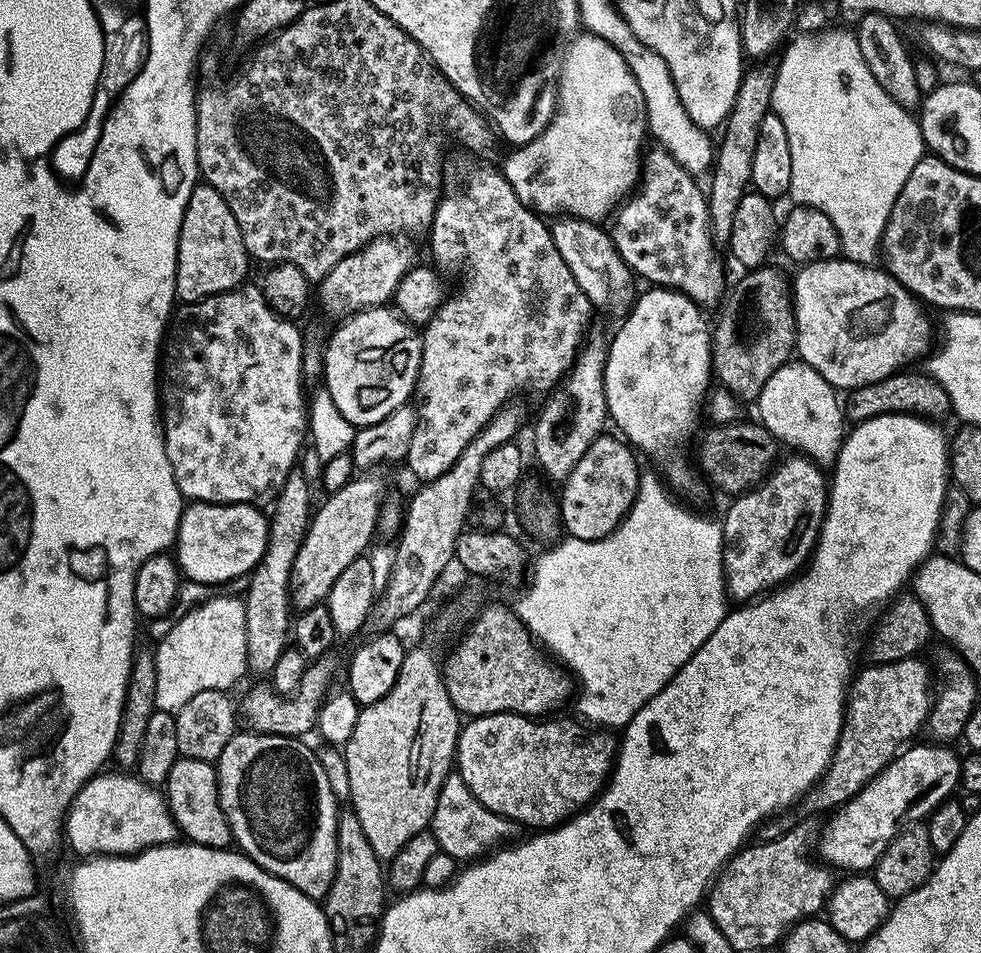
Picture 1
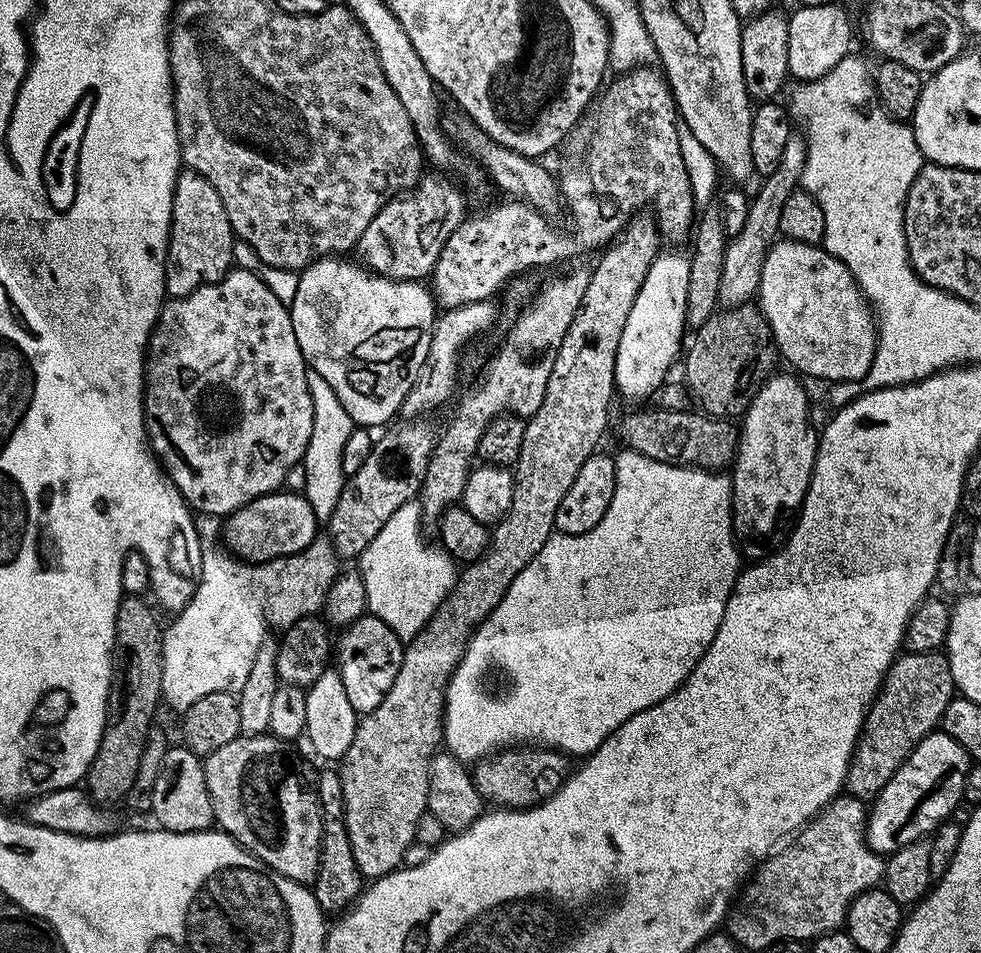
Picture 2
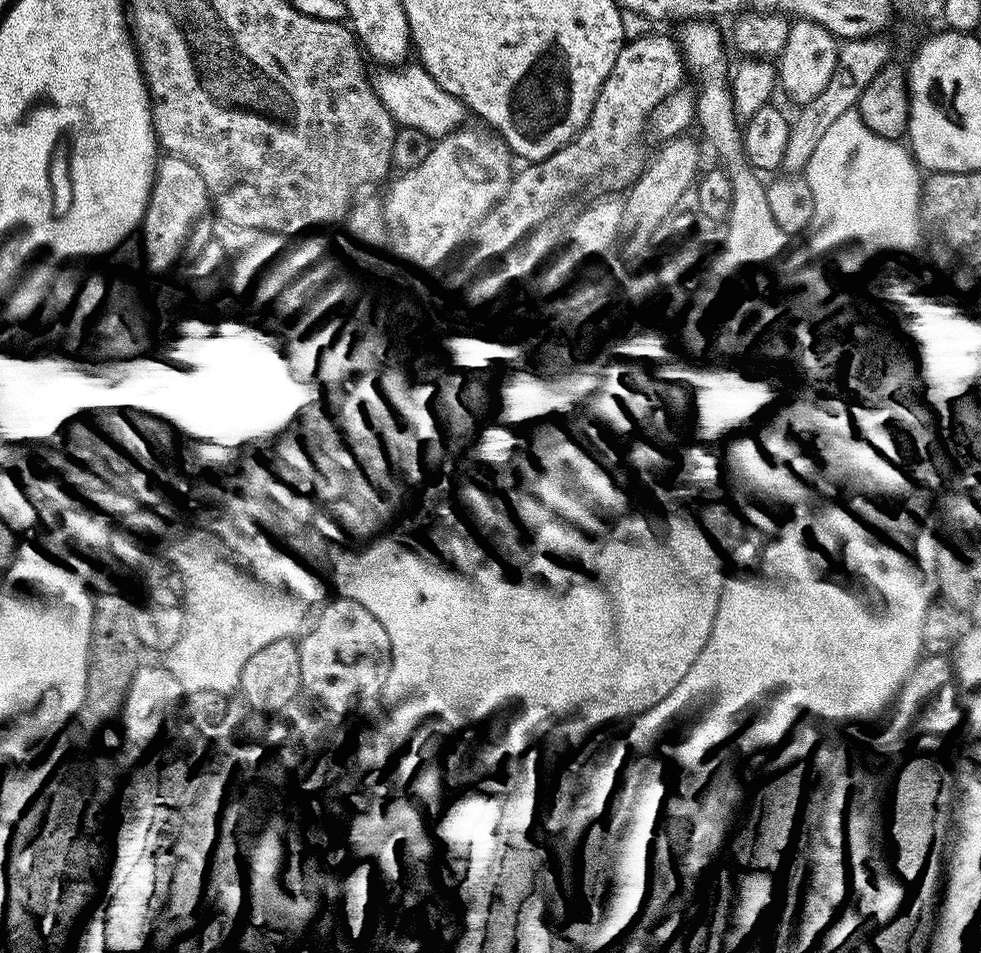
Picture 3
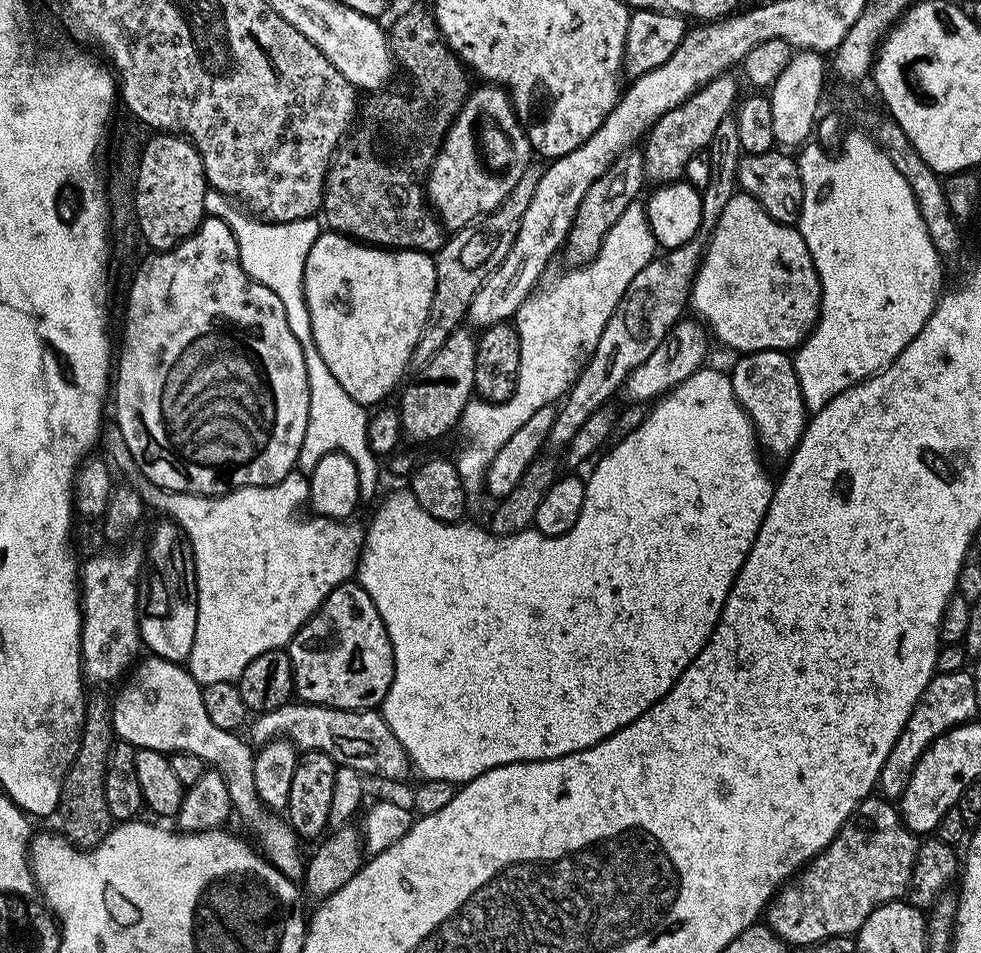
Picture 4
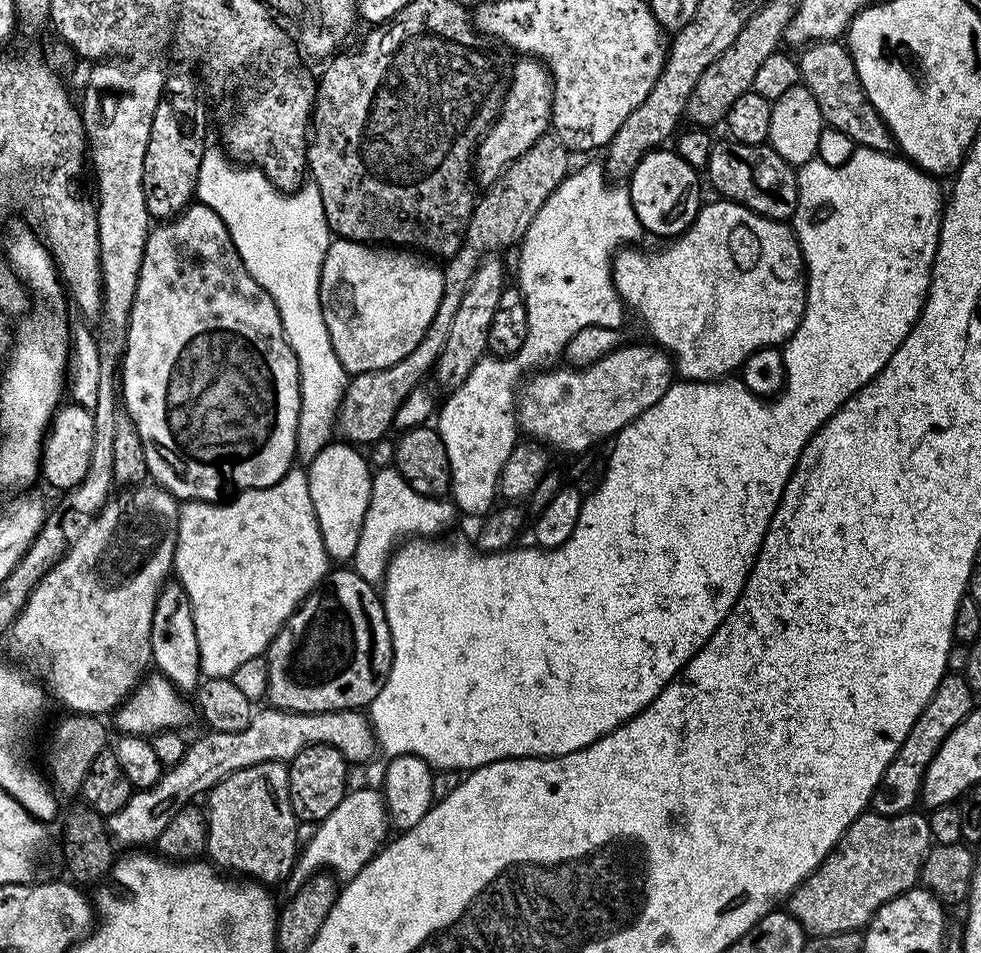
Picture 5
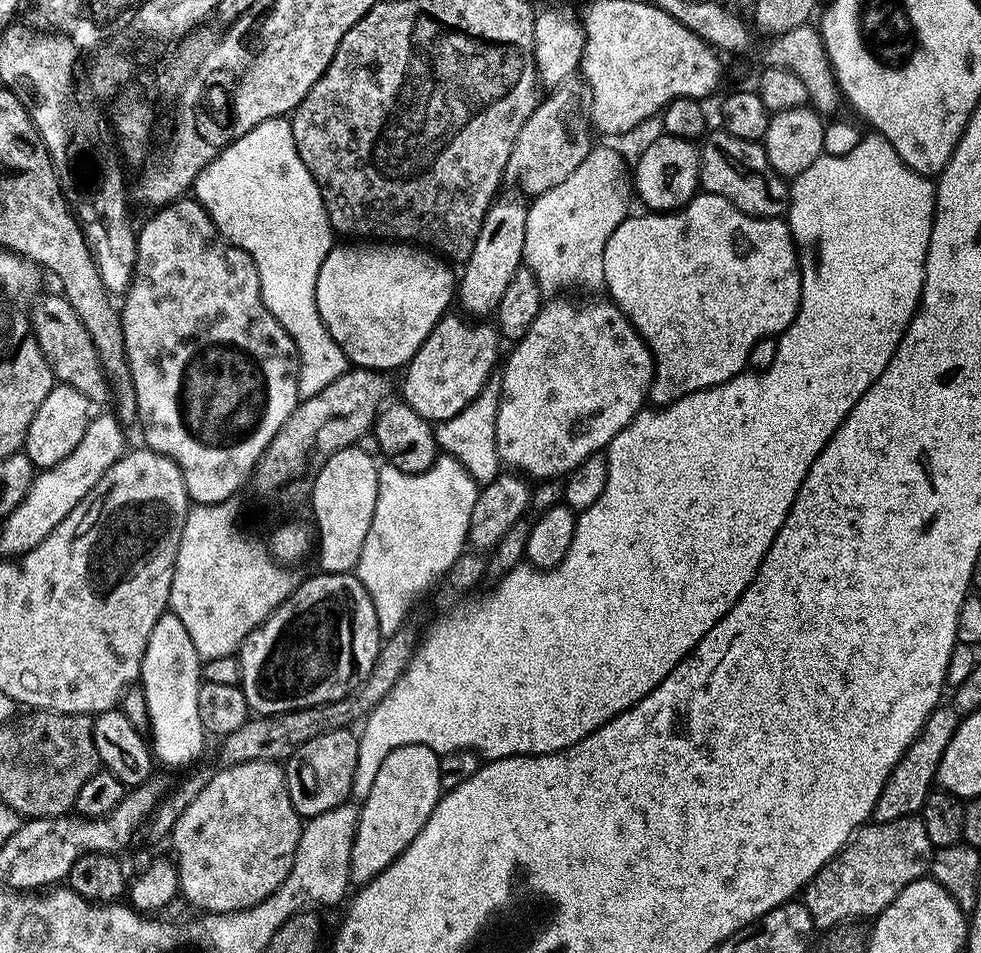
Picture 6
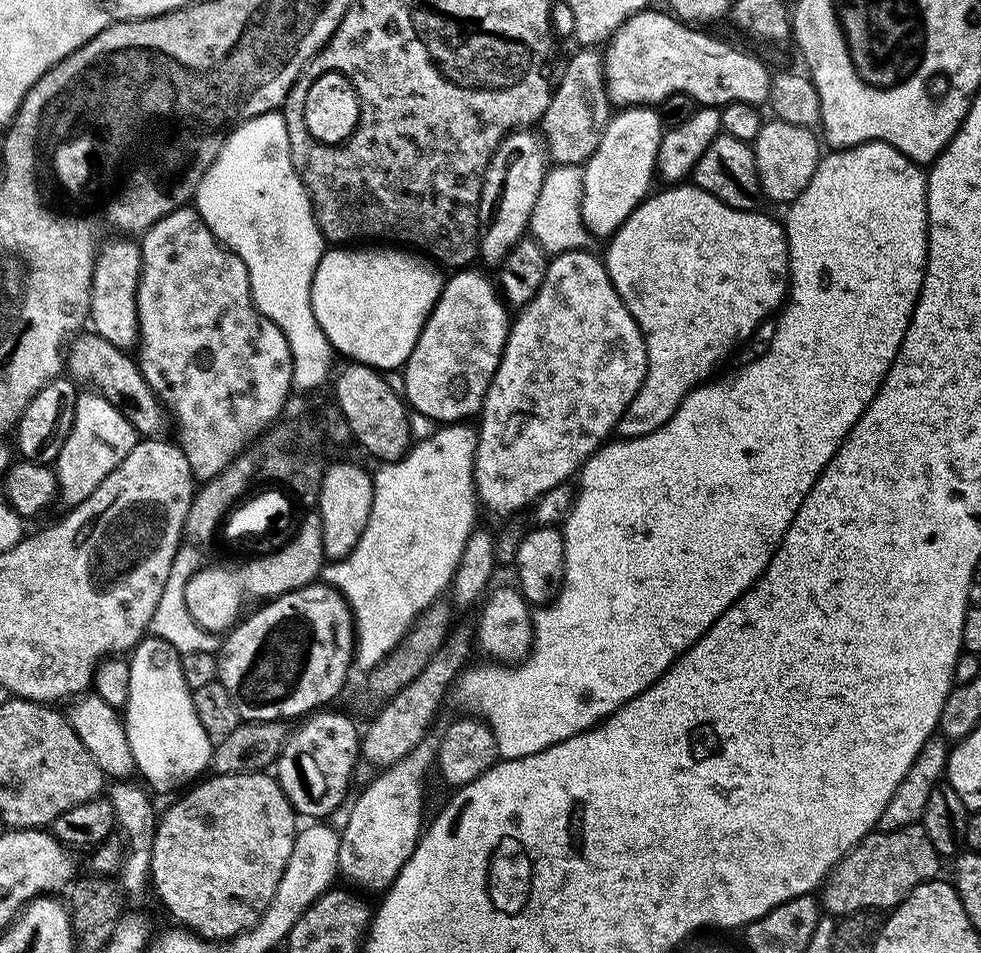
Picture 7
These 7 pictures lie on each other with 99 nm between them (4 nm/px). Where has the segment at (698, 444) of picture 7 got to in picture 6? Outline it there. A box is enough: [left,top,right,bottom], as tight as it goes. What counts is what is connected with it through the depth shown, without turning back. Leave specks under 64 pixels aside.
[352,134,936,801]

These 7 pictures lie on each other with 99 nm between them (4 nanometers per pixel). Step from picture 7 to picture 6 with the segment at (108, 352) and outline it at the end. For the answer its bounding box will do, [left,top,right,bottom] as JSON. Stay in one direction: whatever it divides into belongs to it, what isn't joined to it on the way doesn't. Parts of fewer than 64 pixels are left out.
[30,294,109,405]

